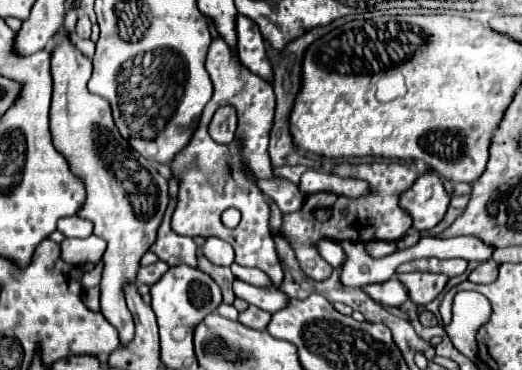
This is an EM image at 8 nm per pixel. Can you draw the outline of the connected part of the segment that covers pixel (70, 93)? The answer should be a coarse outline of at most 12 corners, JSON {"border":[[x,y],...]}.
{"border":[[67,32],[51,50],[51,140],[107,240],[101,314],[135,338],[123,284],[155,242],[167,180],[87,90]]}

